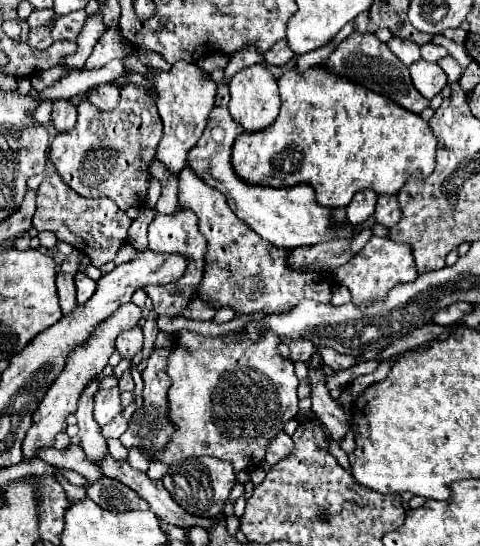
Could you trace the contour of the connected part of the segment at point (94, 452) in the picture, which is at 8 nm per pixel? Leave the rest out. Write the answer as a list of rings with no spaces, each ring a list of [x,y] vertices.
[[[95,378],[83,390],[83,394],[79,398],[79,408],[75,412],[77,424],[79,424],[81,448],[91,462],[97,462],[107,454],[107,444],[105,444],[105,438],[101,436],[101,426],[93,418],[93,396],[95,396],[97,388],[99,388],[99,380]]]

